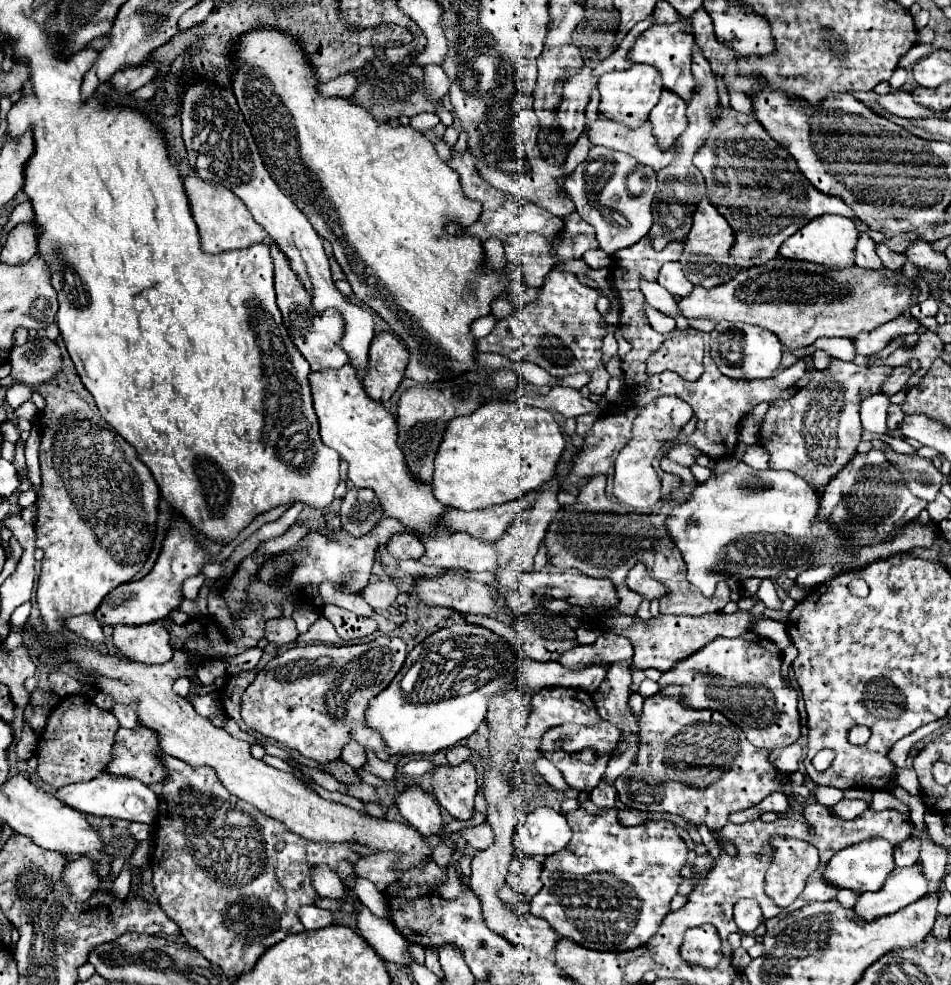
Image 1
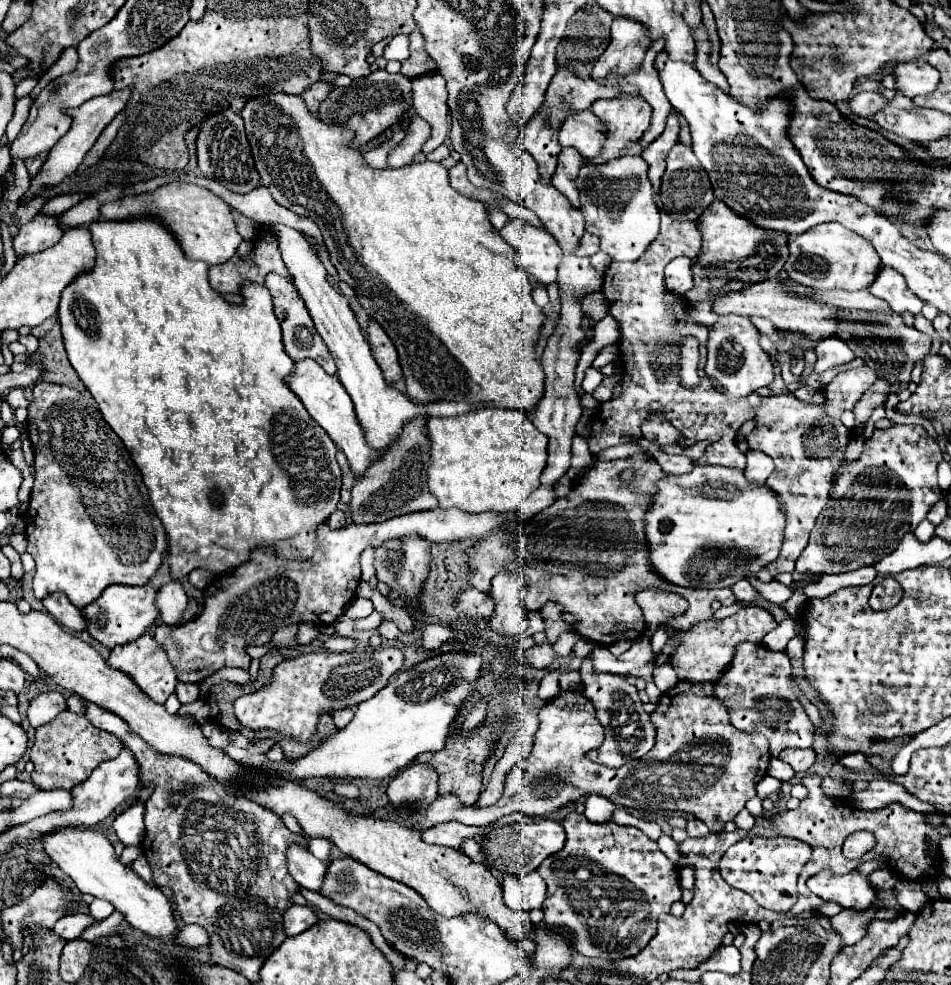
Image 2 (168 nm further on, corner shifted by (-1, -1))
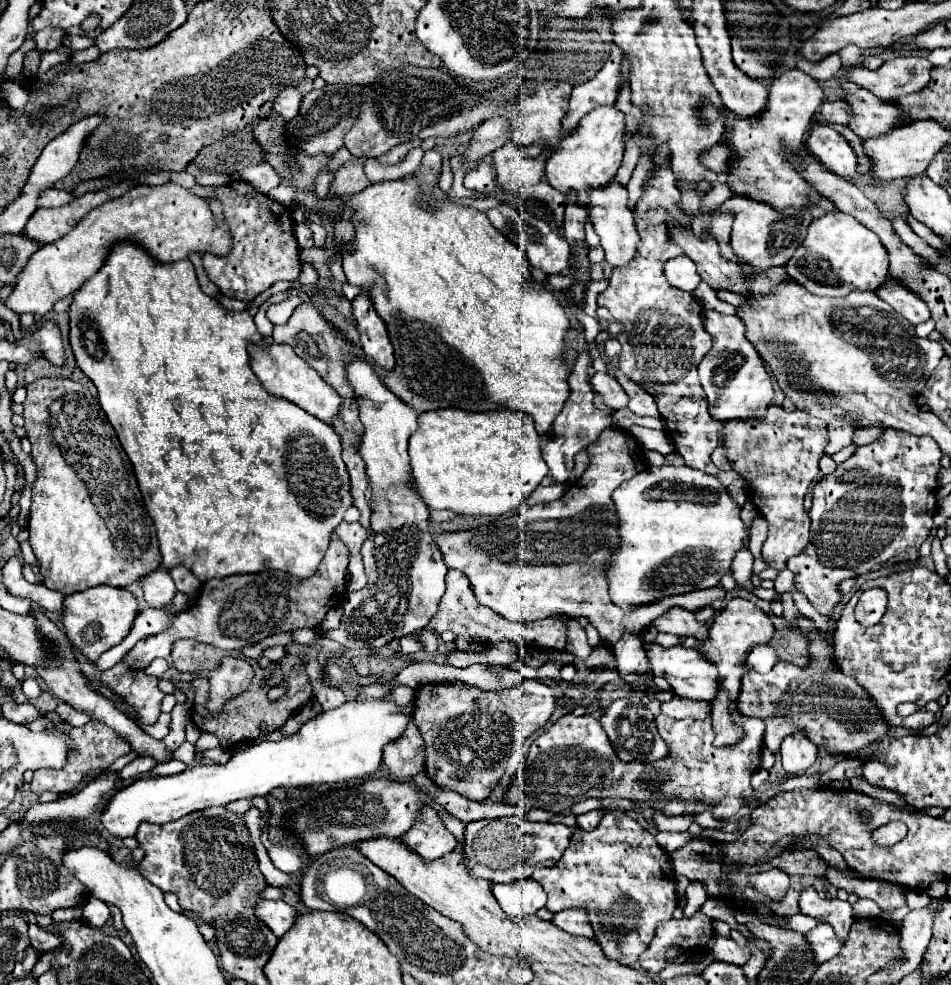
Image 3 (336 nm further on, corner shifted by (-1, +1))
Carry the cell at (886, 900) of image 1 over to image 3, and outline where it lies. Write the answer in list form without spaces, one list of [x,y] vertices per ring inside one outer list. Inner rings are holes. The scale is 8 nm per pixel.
[[[818,923],[810,933],[806,933],[806,939],[812,945],[816,963],[824,963],[836,957],[844,945],[844,941],[838,941],[838,935],[834,933],[834,929],[830,929],[830,925],[826,923]]]

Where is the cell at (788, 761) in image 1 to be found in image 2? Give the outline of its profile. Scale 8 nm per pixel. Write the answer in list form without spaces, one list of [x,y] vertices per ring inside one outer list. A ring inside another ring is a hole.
[[[784,749],[780,753],[780,759],[788,763],[796,773],[804,773],[814,765],[816,753],[814,749]]]

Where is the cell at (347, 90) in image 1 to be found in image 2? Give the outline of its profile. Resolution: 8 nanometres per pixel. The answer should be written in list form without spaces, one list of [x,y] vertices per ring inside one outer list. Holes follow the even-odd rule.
[[[314,83],[314,85],[310,85],[300,97],[304,99],[304,103],[306,103],[306,107],[308,107],[308,111],[312,111],[312,113],[316,113],[316,109],[318,109],[318,103],[322,101],[322,99],[326,99],[326,95],[330,93],[330,89],[332,89],[332,85],[330,83]]]

